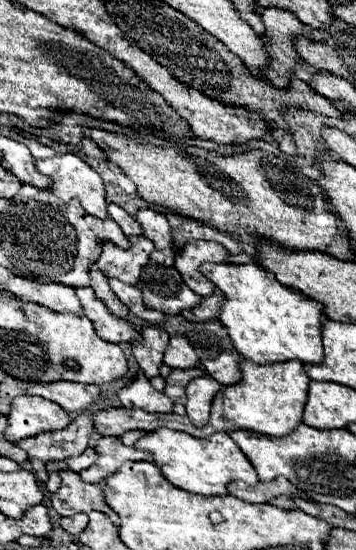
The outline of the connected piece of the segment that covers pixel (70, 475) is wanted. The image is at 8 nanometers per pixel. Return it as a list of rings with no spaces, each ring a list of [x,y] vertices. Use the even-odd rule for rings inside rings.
[[[59,471],[61,477],[61,487],[59,491],[53,495],[51,503],[55,507],[55,511],[61,517],[67,515],[75,515],[75,513],[89,513],[89,511],[101,511],[105,513],[113,525],[119,523],[119,517],[111,511],[111,507],[105,503],[105,499],[101,499],[101,485],[91,485],[91,483],[83,483],[81,477],[73,471]]]

